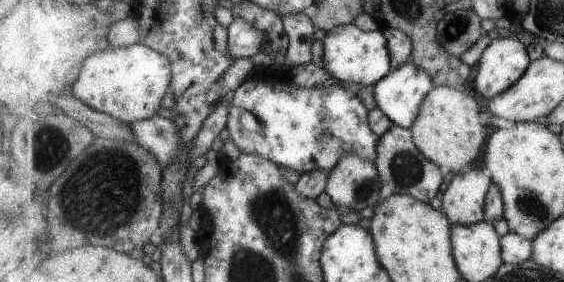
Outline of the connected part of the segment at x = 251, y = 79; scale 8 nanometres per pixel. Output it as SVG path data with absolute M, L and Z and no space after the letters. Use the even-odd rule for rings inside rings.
M276 63L269 68L259 67L247 75L236 89L227 119L229 138L241 153L265 157L280 167L292 168L302 175L311 171L330 172L348 153L354 153L362 159L376 161L379 156L380 137L372 131L369 120L370 110L357 98L353 90L343 85L330 87L299 87L294 76L285 70L285 64ZM251 112L255 116L259 132L248 132L241 124L241 116Z

